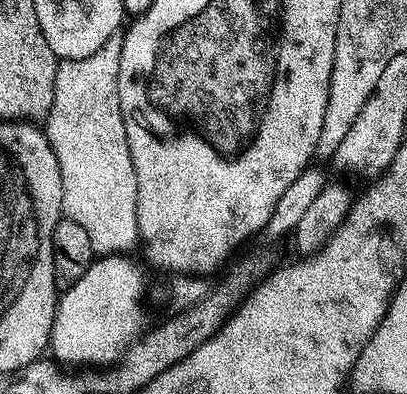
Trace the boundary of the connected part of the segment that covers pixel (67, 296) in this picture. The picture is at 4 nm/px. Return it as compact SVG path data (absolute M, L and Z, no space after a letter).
M130 256L99 257L58 299L49 344L52 354L54 350L53 357L62 364L95 362L105 367L117 363L143 333L142 293L145 290L146 278Z

